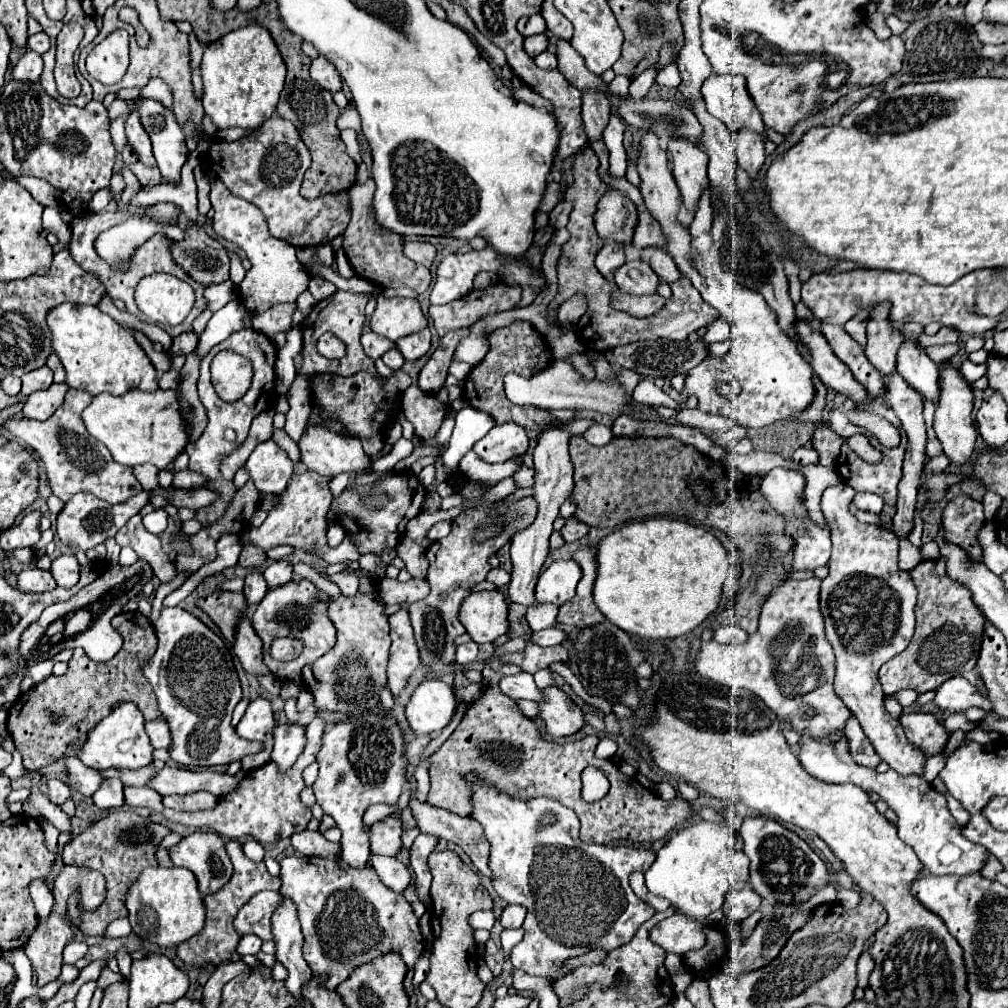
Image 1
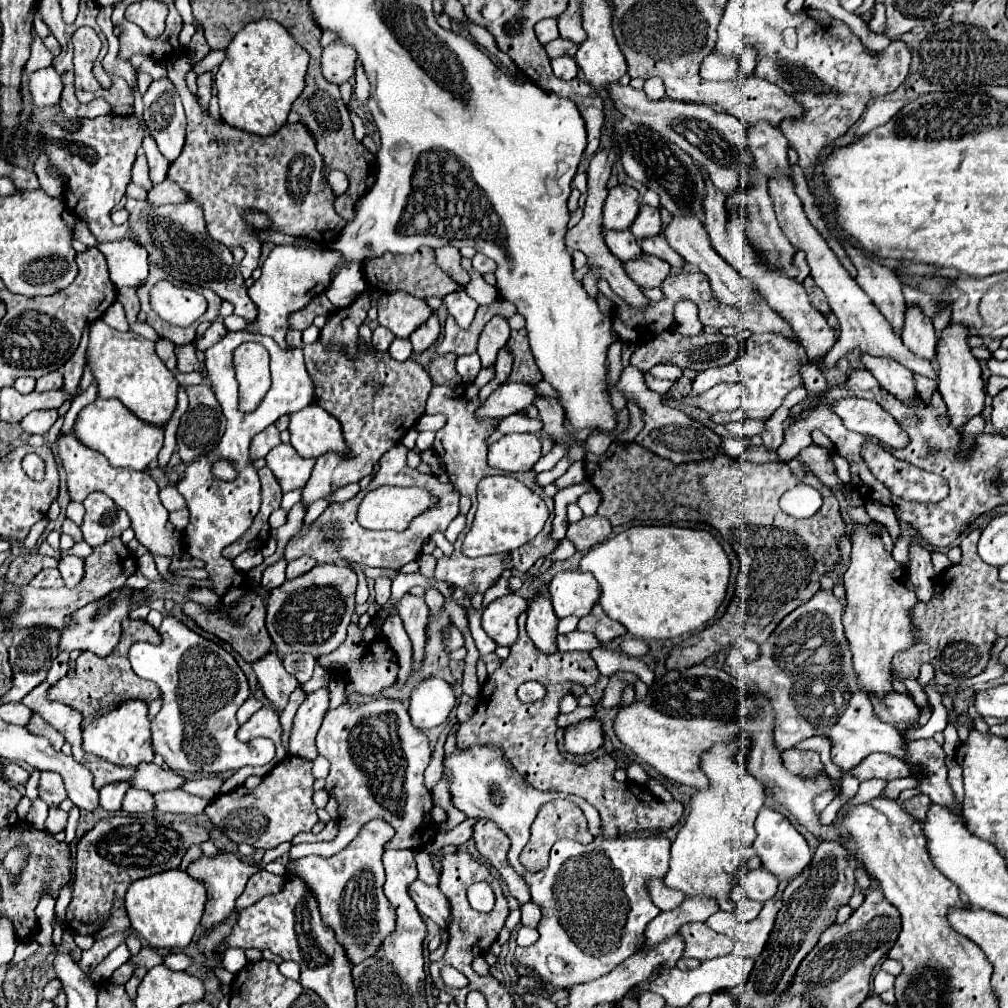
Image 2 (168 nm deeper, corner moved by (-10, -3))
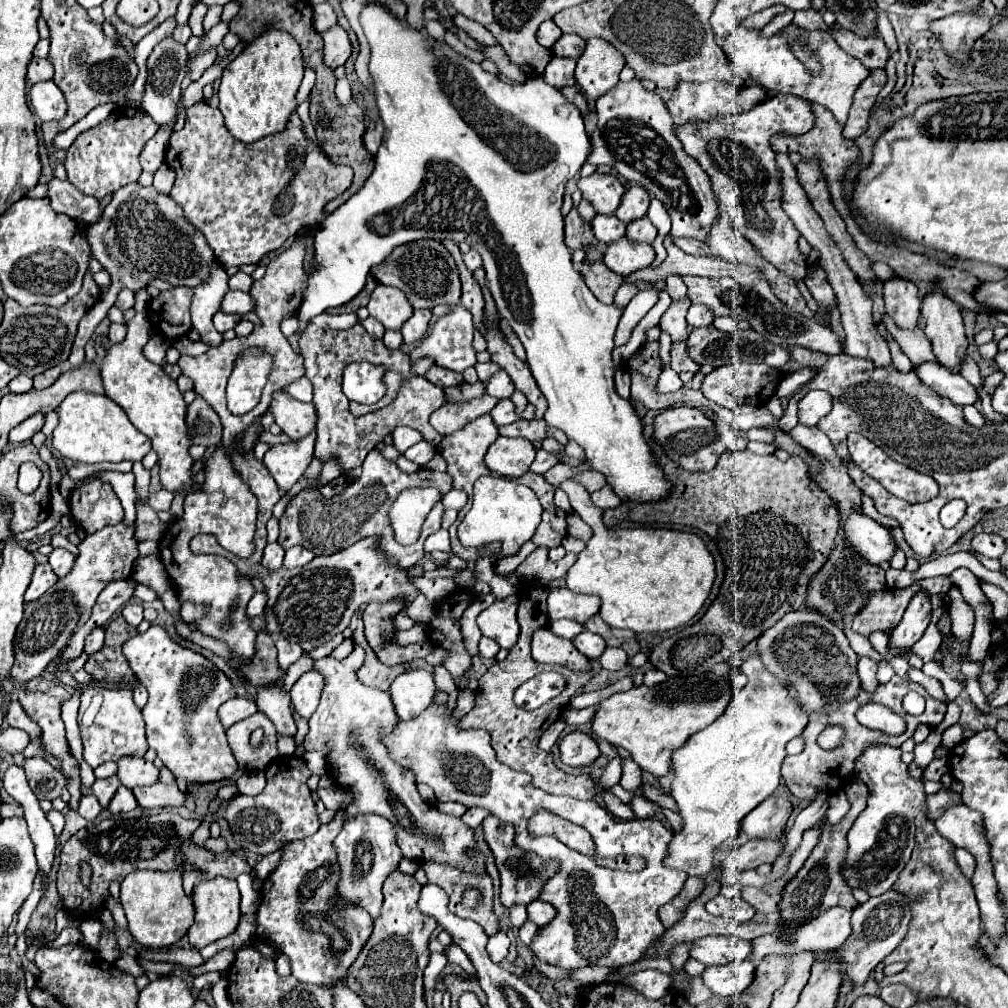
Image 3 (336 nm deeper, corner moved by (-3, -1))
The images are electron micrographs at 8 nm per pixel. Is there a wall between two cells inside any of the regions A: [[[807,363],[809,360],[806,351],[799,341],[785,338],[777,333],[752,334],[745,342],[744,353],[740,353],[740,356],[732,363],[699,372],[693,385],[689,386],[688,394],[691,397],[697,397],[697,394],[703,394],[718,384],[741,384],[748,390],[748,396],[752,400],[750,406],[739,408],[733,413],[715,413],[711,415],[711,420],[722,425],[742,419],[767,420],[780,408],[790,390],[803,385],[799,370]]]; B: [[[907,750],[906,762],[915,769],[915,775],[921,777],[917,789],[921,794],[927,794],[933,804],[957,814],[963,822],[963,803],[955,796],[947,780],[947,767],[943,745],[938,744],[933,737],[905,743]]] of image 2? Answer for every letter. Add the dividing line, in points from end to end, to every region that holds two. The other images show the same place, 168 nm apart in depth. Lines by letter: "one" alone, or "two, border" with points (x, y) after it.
A: one
B: one

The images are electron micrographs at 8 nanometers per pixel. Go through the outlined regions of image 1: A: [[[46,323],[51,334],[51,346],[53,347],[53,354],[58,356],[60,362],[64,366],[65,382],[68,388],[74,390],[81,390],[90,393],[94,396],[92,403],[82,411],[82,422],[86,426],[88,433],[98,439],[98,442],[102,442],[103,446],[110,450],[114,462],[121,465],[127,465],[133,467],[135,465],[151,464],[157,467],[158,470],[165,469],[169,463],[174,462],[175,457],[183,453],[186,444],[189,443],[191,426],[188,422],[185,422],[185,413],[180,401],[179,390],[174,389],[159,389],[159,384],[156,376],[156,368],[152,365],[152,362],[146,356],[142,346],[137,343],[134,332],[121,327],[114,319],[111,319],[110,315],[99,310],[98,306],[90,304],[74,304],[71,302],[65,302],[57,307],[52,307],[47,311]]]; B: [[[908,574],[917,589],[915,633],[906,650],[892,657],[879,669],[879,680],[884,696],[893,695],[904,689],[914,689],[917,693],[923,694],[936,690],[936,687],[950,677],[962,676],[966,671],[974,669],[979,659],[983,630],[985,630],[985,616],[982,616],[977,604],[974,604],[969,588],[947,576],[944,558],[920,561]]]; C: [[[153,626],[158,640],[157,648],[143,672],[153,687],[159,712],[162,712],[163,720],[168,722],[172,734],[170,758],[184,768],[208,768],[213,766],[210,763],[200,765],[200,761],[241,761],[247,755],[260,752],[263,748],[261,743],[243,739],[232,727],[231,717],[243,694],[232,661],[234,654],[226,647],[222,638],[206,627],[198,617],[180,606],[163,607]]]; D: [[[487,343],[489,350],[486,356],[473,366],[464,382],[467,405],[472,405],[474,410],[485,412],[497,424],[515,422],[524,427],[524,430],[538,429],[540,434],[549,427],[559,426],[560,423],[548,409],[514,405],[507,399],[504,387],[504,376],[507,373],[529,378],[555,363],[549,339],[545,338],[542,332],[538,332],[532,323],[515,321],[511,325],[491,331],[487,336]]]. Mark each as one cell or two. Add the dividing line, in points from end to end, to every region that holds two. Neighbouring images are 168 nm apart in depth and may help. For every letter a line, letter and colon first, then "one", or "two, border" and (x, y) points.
A: two, border (158, 389), (143, 391), (134, 388), (120, 395), (104, 391), (94, 396)
B: one
C: one
D: one

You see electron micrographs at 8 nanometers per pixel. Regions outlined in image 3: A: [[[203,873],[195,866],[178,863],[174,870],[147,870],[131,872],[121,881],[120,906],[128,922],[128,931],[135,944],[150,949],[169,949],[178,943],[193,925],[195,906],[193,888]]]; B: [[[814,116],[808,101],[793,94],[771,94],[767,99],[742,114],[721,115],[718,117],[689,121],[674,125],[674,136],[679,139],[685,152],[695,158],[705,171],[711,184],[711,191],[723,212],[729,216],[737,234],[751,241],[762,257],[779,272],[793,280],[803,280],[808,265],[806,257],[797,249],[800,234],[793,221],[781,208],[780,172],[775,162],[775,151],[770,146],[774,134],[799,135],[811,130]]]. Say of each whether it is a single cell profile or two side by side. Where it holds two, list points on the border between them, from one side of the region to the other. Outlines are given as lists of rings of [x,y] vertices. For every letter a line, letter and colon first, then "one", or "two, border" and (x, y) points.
A: two, border (189, 867), (182, 874), (181, 883), (183, 890), (191, 897)
B: one

